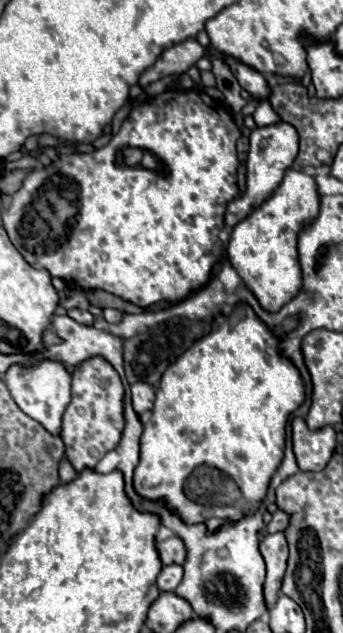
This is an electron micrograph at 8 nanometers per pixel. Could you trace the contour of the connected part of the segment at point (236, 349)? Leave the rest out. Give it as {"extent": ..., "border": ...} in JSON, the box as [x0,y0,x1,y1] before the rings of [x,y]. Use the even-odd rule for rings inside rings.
{"extent":[133,303,305,523],"border":[[[241,303],[223,325],[203,335],[175,363],[171,363],[171,367],[167,367],[155,397],[153,417],[141,435],[141,459],[133,475],[135,491],[141,497],[167,499],[167,505],[175,509],[185,523],[209,519],[207,513],[199,509],[199,503],[191,501],[183,491],[185,479],[195,467],[199,467],[199,463],[211,463],[211,467],[227,471],[251,507],[265,497],[269,479],[283,459],[285,423],[305,399],[299,369],[283,355],[279,343],[281,339],[271,331],[271,327],[265,325],[249,305]]]}

